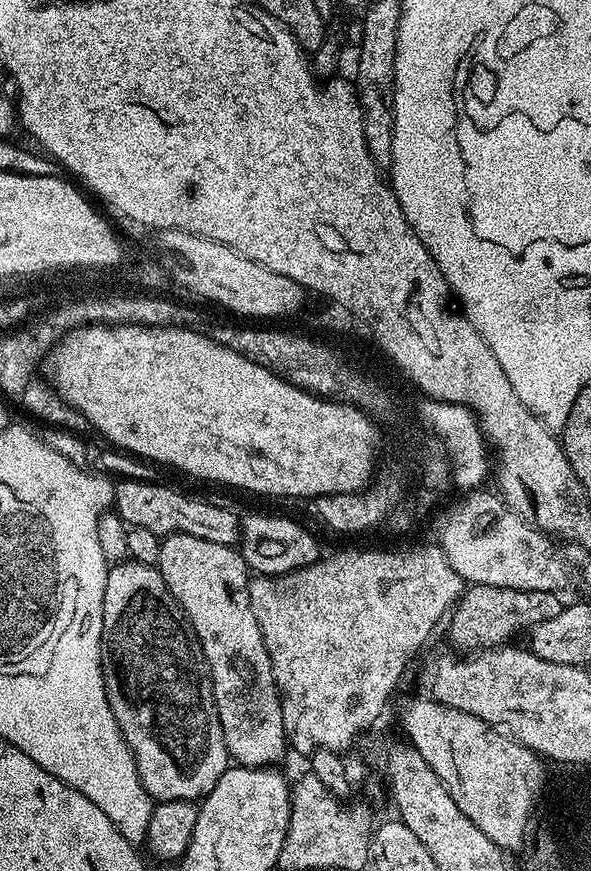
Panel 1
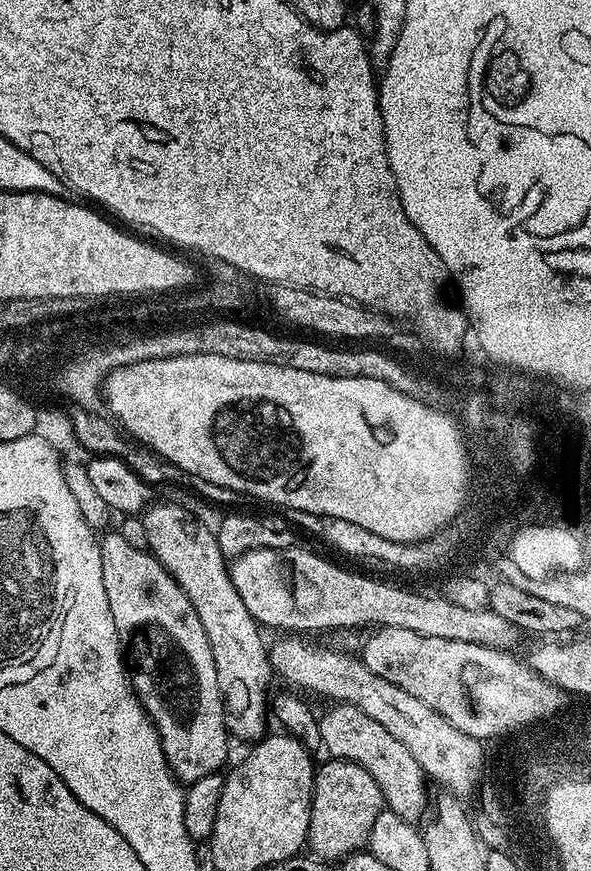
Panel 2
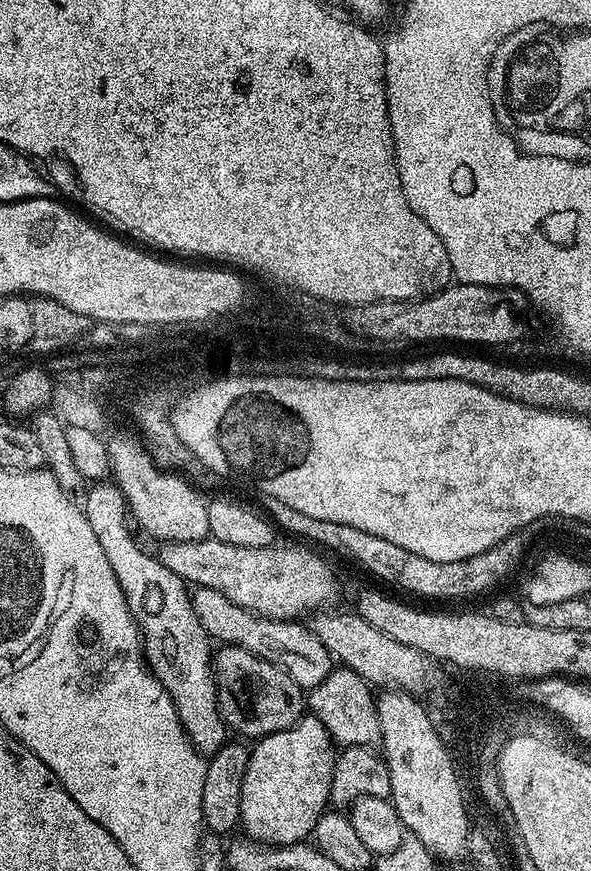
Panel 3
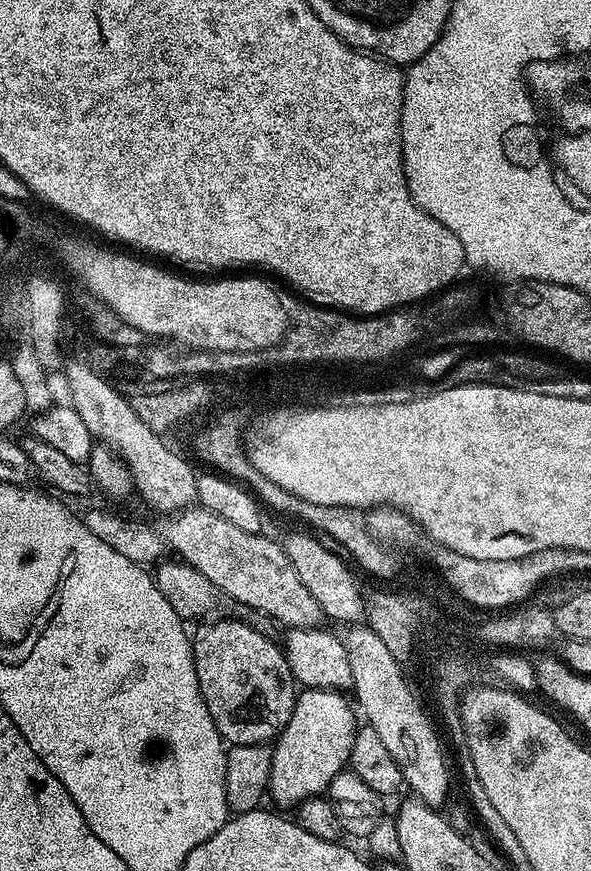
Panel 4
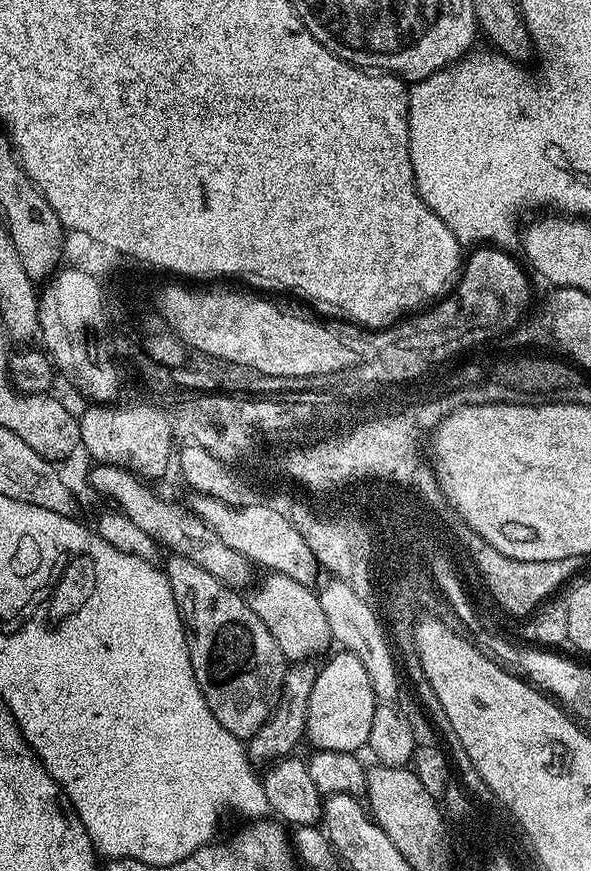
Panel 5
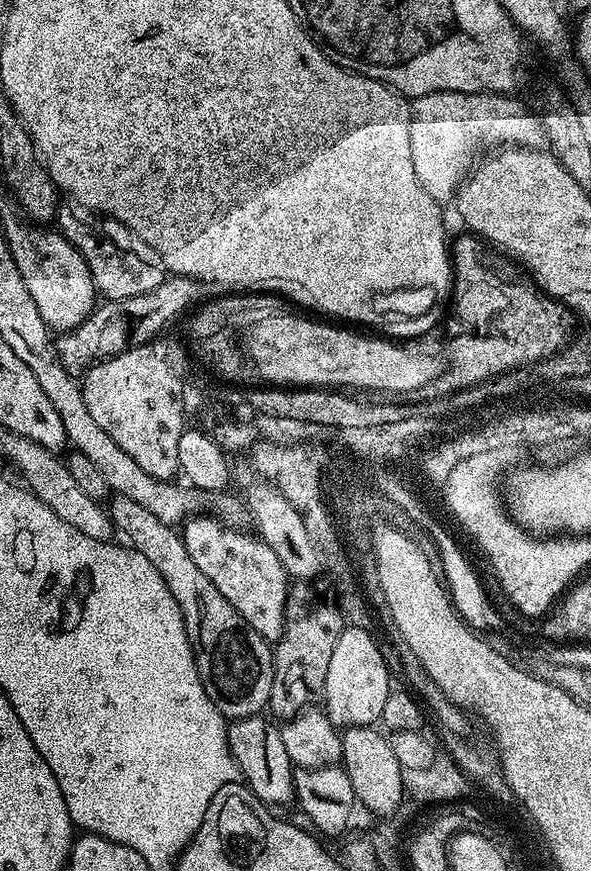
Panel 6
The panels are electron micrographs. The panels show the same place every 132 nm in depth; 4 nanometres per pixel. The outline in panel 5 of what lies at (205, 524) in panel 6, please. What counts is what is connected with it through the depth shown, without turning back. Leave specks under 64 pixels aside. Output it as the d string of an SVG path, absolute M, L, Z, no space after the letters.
M269 571L264 581L253 590L250 603L258 618L268 630L288 662L304 662L316 658L319 652L327 653L333 643L330 622L322 610L319 595L309 585L294 582L282 574Z

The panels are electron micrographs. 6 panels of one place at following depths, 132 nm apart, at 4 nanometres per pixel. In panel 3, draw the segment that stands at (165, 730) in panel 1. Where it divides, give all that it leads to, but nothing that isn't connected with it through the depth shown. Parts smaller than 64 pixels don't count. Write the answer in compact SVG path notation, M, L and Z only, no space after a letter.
M93 483L83 497L82 511L90 522L90 530L94 530L94 538L98 538L98 546L102 546L106 554L106 562L110 562L110 570L114 570L114 578L118 578L126 606L136 619L144 659L152 675L164 687L166 694L170 694L184 732L196 751L201 754L216 752L226 743L226 725L217 700L214 644L206 630L202 630L198 614L194 614L192 597L185 581L153 553L151 556L136 545L137 537L126 530L128 504L115 483Z

